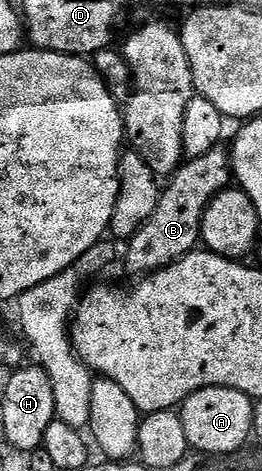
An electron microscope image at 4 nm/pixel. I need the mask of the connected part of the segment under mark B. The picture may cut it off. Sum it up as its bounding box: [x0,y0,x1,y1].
[126,146,232,277]

